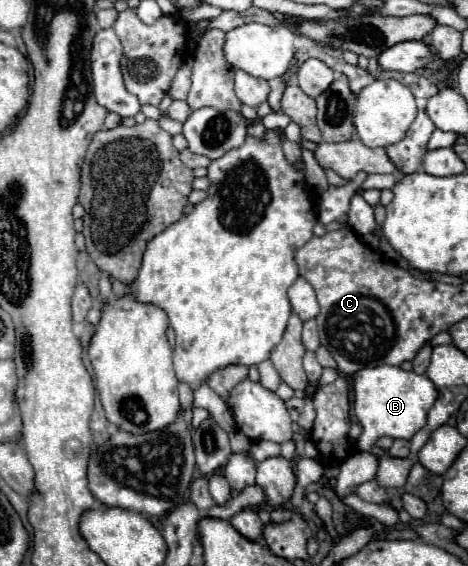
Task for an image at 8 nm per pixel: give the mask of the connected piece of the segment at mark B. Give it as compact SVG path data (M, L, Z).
M380 365L380 367L366 367L360 369L354 375L354 413L364 427L364 433L358 439L358 449L360 451L370 451L376 443L378 437L392 437L392 439L412 439L416 431L420 431L426 425L426 415L428 409L434 405L438 393L432 381L426 375L418 375L414 371L404 371L394 365Z

